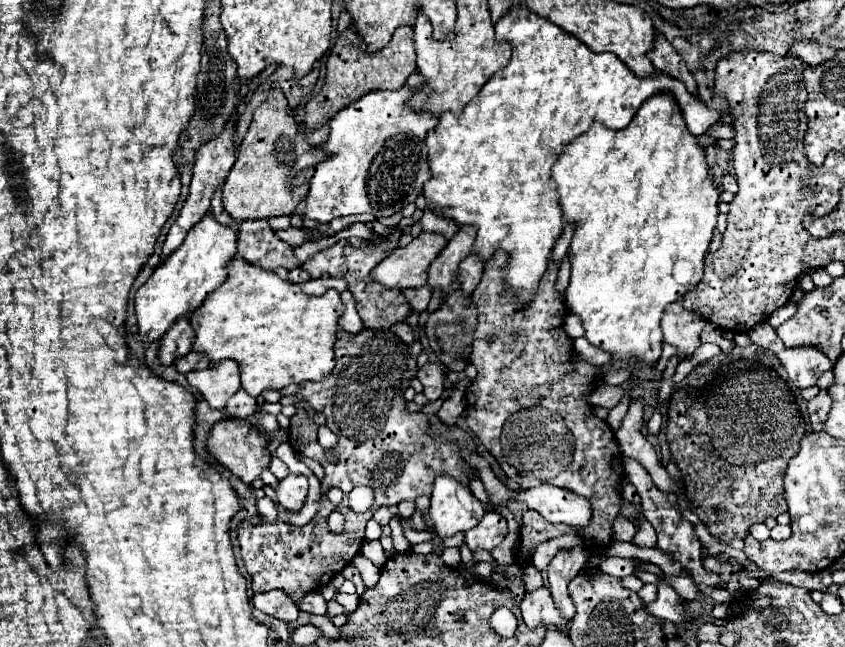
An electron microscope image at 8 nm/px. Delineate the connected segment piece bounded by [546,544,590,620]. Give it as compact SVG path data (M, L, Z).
M584 544L574 546L570 550L558 550L558 554L552 558L546 570L554 604L558 606L558 610L564 612L568 620L574 618L574 602L570 600L570 594L568 594L568 582L584 568L588 558L590 558L590 552Z

